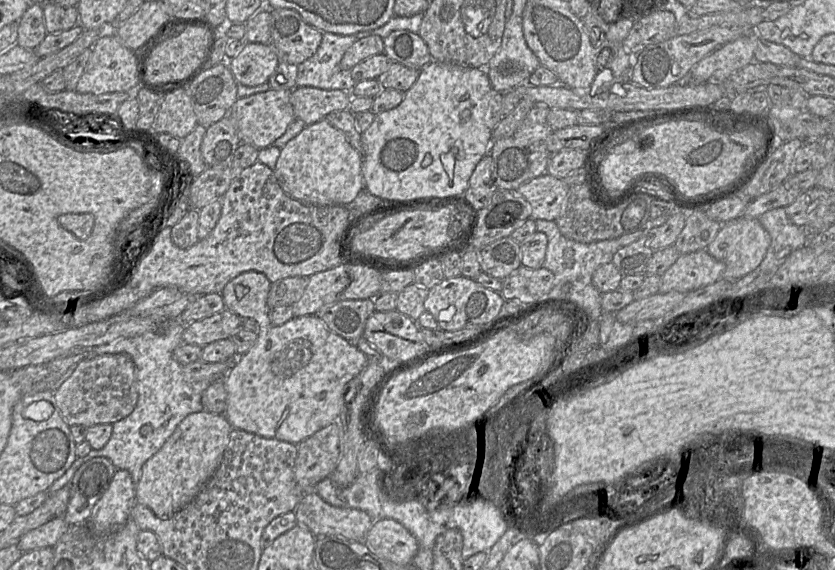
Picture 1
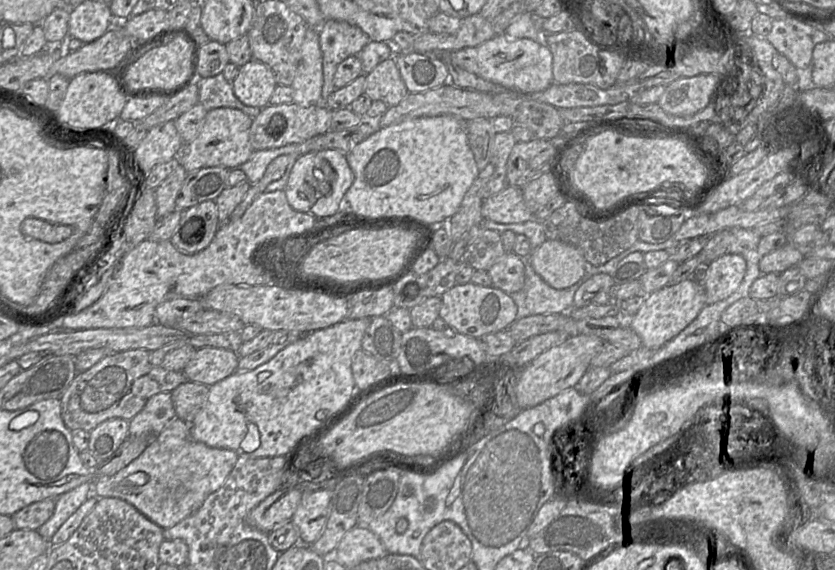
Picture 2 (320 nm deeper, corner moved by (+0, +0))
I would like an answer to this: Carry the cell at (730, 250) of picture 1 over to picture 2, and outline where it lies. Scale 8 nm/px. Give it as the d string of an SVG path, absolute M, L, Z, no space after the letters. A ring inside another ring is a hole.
M726 253L706 264L696 279L703 287L705 305L728 298L738 289L745 273L746 261L739 254Z

